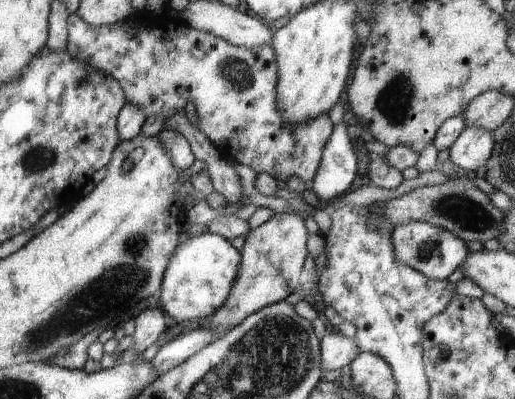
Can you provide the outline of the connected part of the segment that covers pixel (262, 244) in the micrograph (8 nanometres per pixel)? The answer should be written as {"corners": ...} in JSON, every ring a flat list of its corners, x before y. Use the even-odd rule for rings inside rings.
{"corners":[[295,211,277,212,270,220,248,233,246,243,241,248,243,266,240,276,233,284,225,305,208,318,203,327,213,327,220,336,241,325,246,318,287,298,299,286,299,274,303,272,303,262,307,258,307,230,305,222]]}

